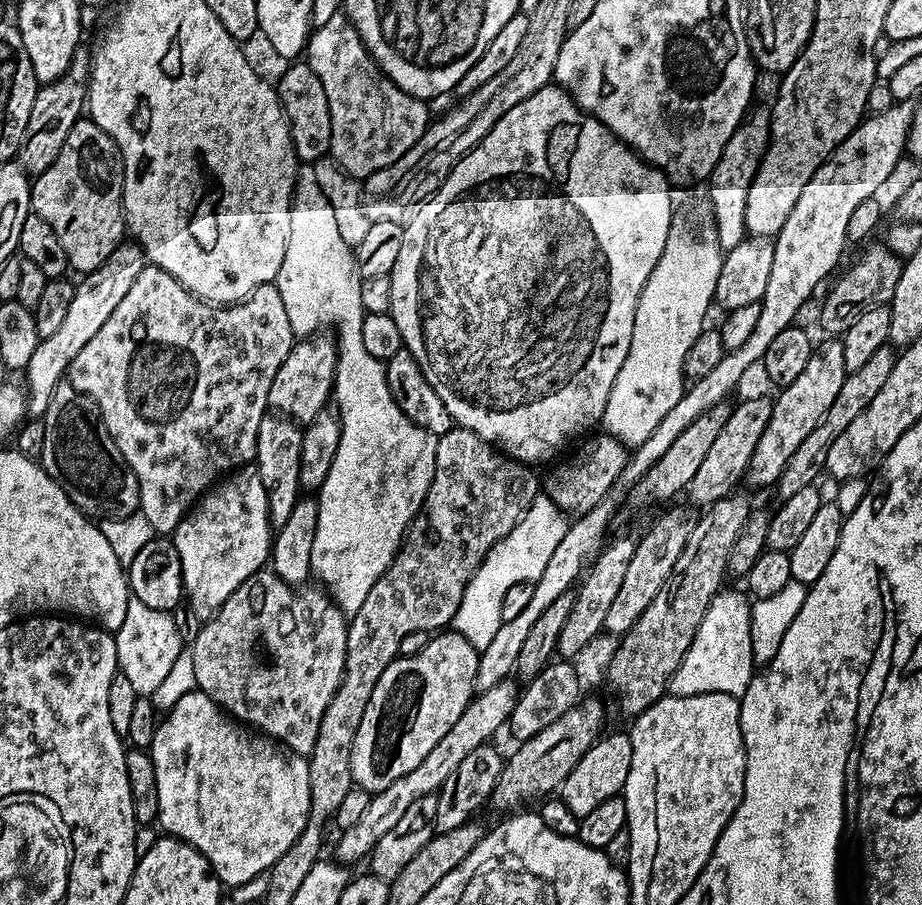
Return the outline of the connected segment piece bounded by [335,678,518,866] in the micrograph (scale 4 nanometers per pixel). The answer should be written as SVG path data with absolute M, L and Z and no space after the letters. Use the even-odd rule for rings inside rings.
M509 678L498 682L496 686L490 686L490 690L473 695L466 710L462 710L462 718L458 718L458 722L454 722L454 726L446 730L446 735L438 741L438 746L434 746L434 750L430 750L430 754L426 754L426 758L422 758L422 762L418 762L418 766L414 766L410 774L398 778L398 782L386 786L386 790L372 796L370 806L366 806L366 814L362 814L362 818L358 818L354 826L339 833L340 841L336 844L335 859L341 865L352 866L355 860L360 860L363 856L365 859L378 842L378 838L382 838L382 834L386 834L401 820L402 814L406 814L409 806L418 802L418 798L439 792L446 778L450 778L450 774L458 770L458 765L476 747L489 743L493 739L492 735L507 725L518 699L518 687L516 688L515 683L517 684L515 679Z

